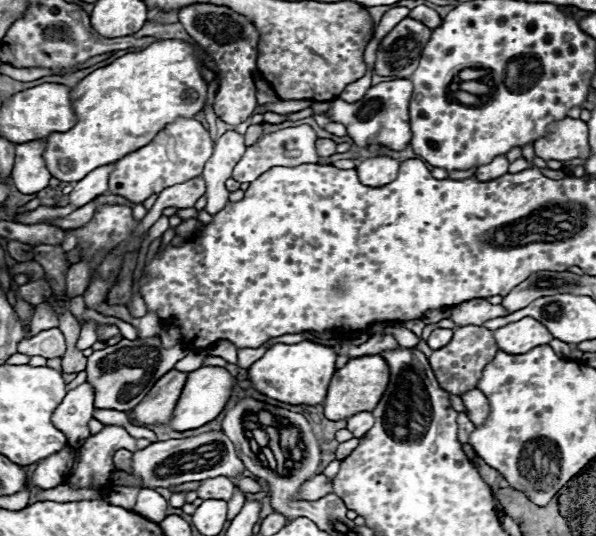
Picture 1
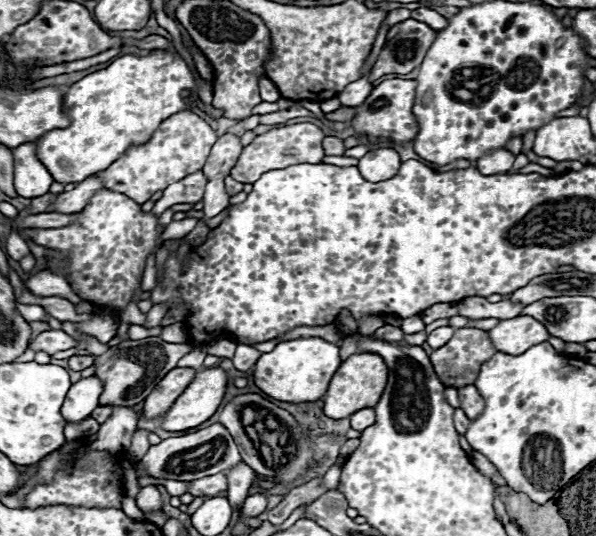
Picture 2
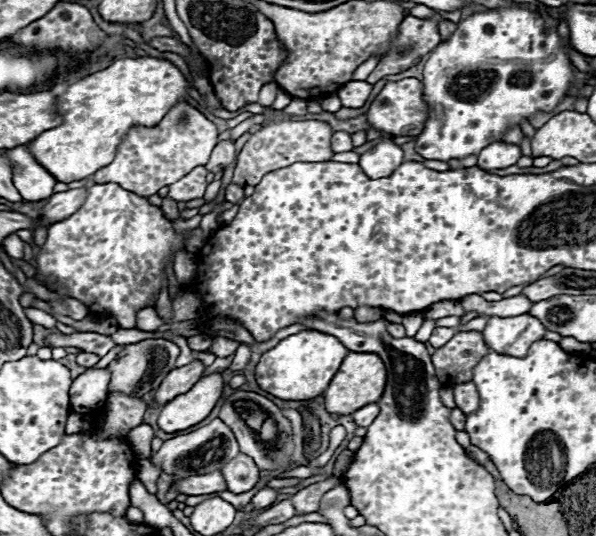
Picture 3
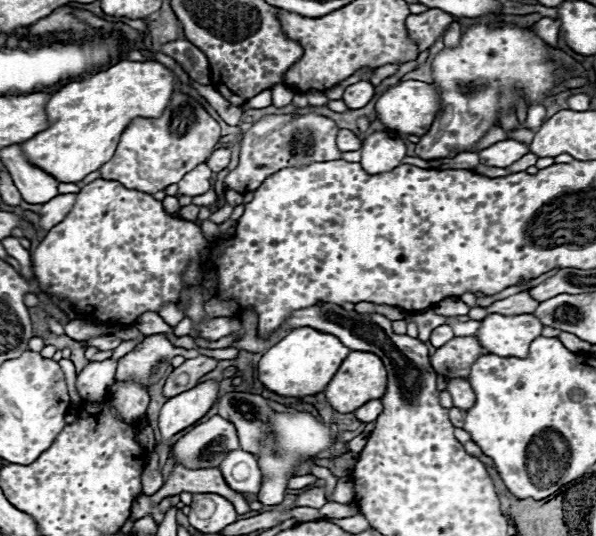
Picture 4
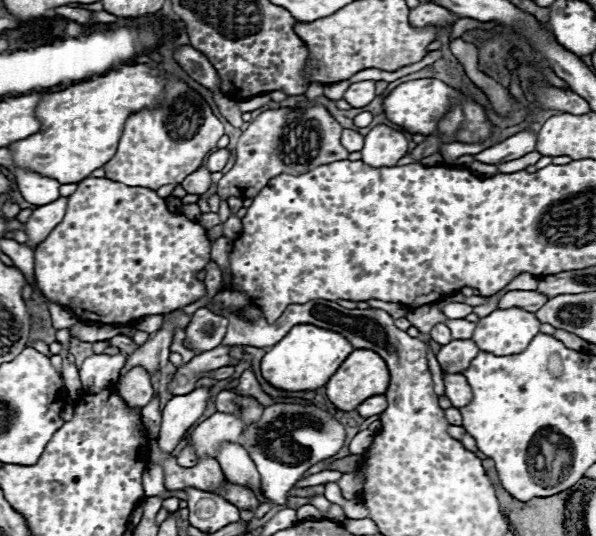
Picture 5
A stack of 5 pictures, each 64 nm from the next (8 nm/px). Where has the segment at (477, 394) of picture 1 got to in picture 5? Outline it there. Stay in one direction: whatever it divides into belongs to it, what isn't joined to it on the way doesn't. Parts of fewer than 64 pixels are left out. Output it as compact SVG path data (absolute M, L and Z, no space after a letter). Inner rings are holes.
M444 372L444 386L446 386L446 396L452 402L452 406L462 408L470 402L472 390L470 390L466 378L462 378L462 374Z

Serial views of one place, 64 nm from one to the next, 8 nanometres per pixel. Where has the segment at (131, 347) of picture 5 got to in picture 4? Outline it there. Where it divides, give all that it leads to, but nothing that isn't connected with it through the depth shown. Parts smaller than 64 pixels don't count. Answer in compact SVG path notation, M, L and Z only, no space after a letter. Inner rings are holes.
M100 336L100 338L88 340L86 344L88 344L88 346L96 346L96 348L100 348L100 350L114 350L116 346L122 344L122 340L116 338L116 336Z

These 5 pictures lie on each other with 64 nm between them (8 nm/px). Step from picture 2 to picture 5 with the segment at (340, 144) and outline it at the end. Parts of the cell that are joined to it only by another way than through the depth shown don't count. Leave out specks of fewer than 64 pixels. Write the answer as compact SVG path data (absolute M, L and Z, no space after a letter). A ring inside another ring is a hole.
M344 130L342 132L342 146L346 146L346 150L350 152L360 152L364 146L364 136L358 134L356 130Z

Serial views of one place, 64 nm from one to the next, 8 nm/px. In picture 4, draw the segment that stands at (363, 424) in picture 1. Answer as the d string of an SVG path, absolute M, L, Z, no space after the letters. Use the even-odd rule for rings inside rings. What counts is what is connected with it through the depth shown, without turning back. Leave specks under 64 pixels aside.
M370 400L364 406L360 406L354 414L358 416L360 422L374 422L378 418L378 414L382 412L382 400Z

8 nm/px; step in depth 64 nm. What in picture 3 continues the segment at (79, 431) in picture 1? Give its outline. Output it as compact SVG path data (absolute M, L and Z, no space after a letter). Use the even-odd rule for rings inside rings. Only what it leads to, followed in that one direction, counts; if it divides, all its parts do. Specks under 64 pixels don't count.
M86 368L70 386L70 408L78 414L88 414L106 402L110 384L108 368Z

